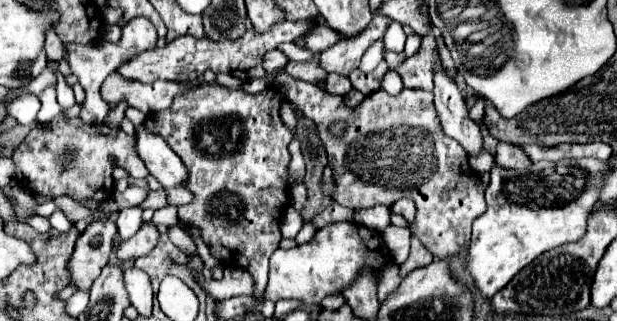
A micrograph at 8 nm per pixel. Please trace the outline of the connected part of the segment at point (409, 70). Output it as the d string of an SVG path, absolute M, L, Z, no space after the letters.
M431 36L423 38L419 52L415 56L407 58L407 62L397 68L397 72L403 78L403 84L407 88L433 88L435 56L437 56L435 38L431 38Z

